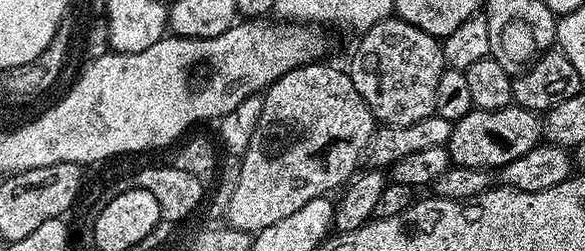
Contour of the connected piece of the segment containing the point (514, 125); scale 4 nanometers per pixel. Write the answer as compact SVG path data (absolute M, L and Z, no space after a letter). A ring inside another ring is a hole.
M517 105L491 111L475 109L453 124L454 128L445 148L450 155L451 164L456 167L500 169L508 165L508 161L524 157L524 153L537 147L543 138L542 119L535 112Z

